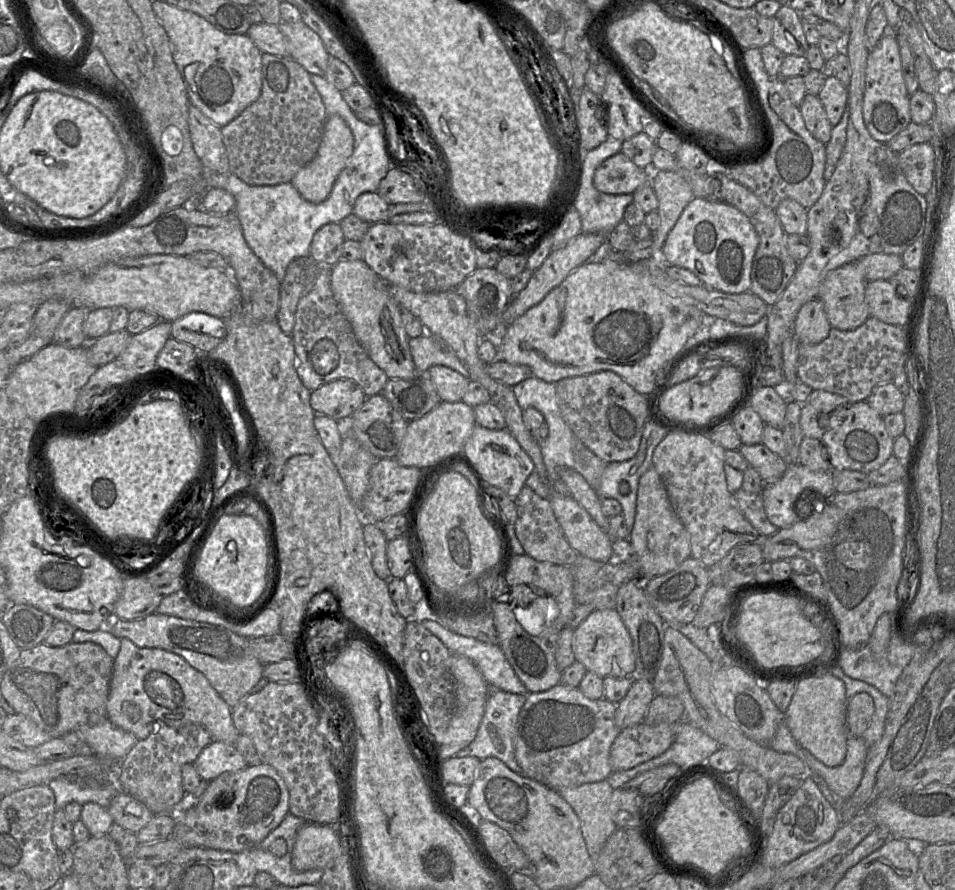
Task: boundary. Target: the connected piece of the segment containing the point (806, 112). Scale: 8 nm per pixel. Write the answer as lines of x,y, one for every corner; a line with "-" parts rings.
807,93
799,109
809,133
816,140
827,144
830,140
832,125
819,98

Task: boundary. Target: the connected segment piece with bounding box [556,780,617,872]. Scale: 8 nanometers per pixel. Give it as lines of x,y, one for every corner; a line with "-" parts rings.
607,780
556,790
573,808
580,820
594,872
596,860
604,843
617,829
609,810
613,790

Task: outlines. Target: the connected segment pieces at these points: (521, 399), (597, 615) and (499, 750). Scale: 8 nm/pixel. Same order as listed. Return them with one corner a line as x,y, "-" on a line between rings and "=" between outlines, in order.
531,377
516,384
513,391
522,410
534,407
544,415
545,420
549,420
549,414
555,412
555,407
558,411
556,383
=
597,609
574,630
573,652
575,660
587,671
601,678
631,677
635,669
635,655
630,634
616,609
=
490,687
484,715
474,740
468,746
458,751
454,757
474,756
480,760
495,757
501,760
513,772
521,774
521,768
516,761
514,752
514,737
518,715
525,701
526,695
524,694
514,694

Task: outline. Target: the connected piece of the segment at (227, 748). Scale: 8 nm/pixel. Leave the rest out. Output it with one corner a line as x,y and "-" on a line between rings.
212,741
193,762
203,780
211,781
226,772
235,772
246,768
247,762
235,745

